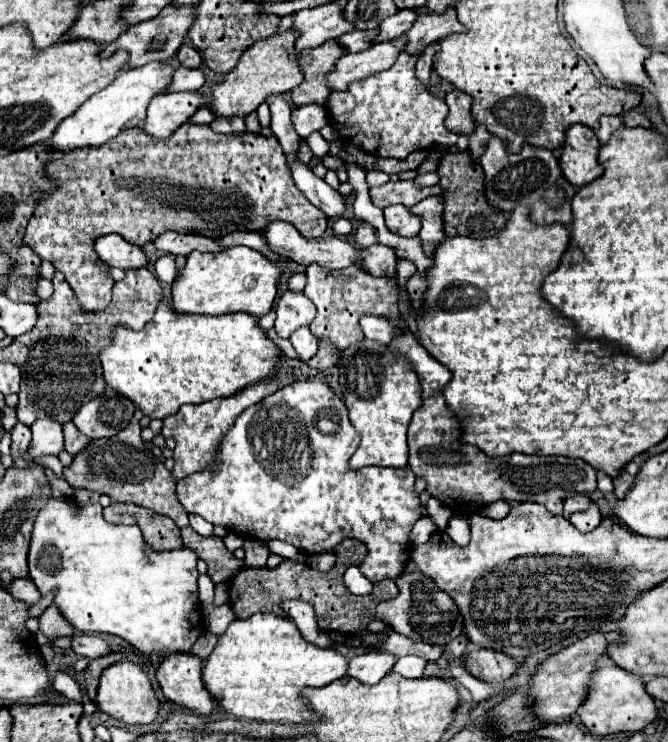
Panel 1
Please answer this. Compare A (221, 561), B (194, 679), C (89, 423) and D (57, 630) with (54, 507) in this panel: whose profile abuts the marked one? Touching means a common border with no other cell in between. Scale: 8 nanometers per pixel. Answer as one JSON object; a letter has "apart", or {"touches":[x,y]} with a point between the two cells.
{"A":{"touches":[191,549]},"B":{"touches":[174,652]},"C":"apart","D":{"touches":[64,617]}}

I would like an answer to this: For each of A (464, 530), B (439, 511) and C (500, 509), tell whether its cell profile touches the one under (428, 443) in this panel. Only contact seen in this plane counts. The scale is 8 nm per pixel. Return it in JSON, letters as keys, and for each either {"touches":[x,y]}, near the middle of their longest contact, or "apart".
{"A":{"touches":[461,515]},"B":{"touches":[443,504]},"C":{"touches":[493,502]}}

